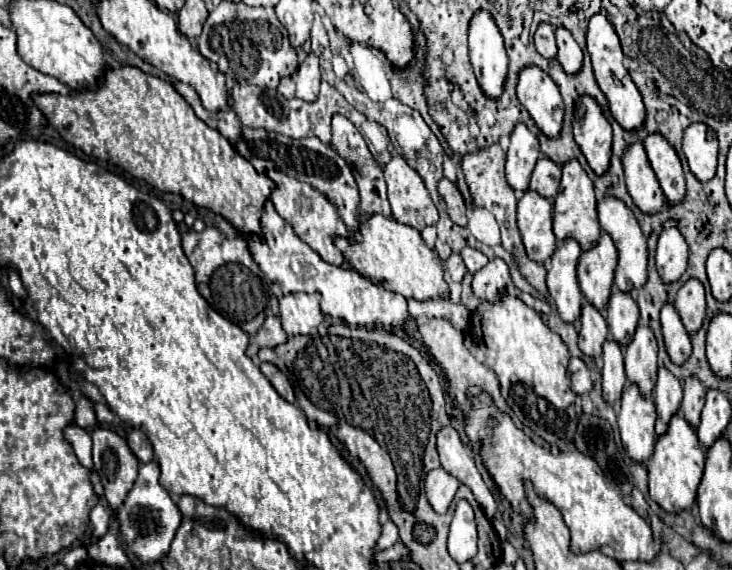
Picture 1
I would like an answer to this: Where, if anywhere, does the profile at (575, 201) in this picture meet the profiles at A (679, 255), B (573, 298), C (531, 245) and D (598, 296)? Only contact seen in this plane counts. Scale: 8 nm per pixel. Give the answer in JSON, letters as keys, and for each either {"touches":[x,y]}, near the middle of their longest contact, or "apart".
{"A":"apart","B":{"touches":[575,241]},"C":{"touches":[552,223]},"D":{"touches":[595,244]}}

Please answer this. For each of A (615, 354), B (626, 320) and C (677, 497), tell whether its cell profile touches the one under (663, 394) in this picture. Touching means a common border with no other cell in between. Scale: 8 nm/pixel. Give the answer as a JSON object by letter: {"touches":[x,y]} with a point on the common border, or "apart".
{"A":"apart","B":"apart","C":{"touches":[668,425]}}

